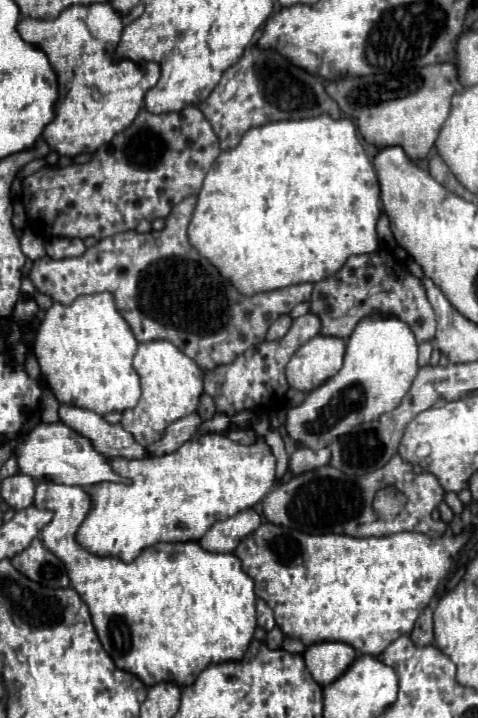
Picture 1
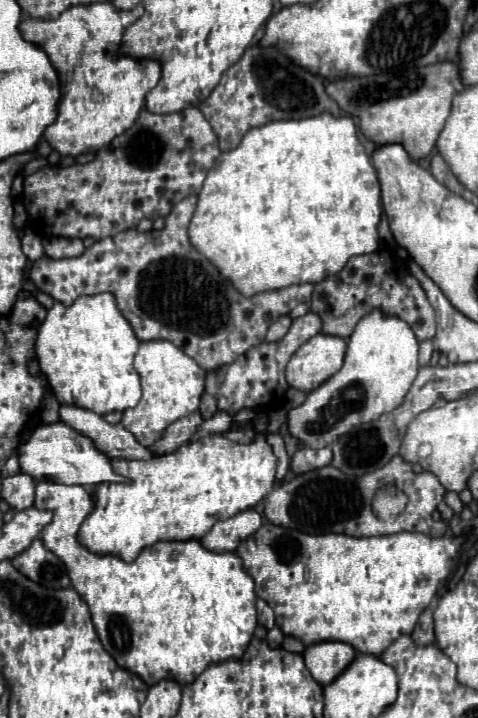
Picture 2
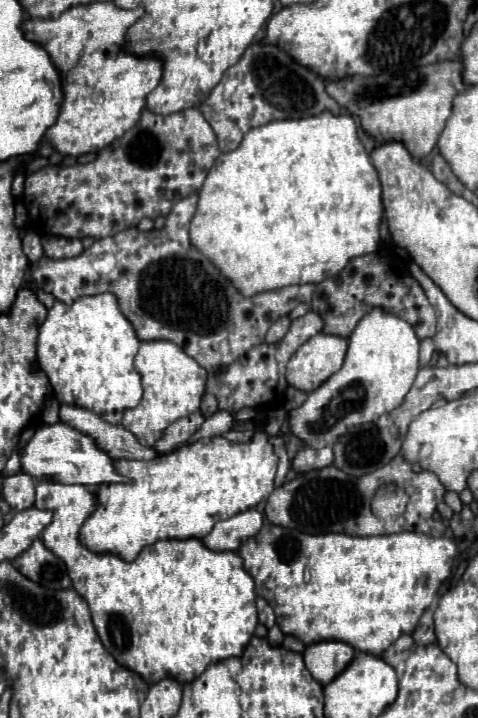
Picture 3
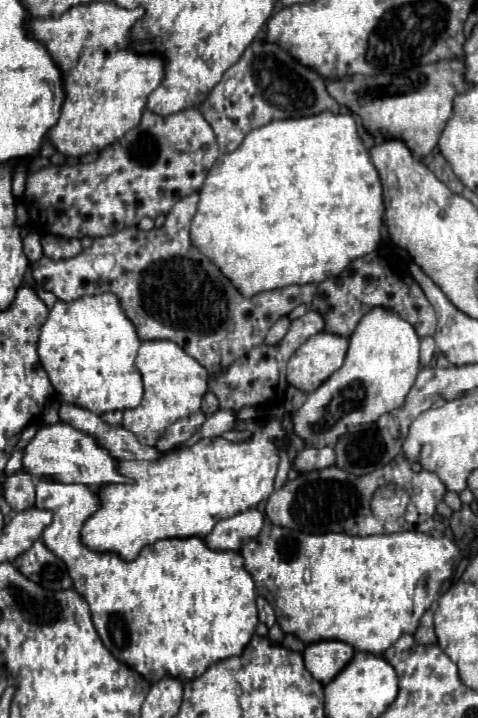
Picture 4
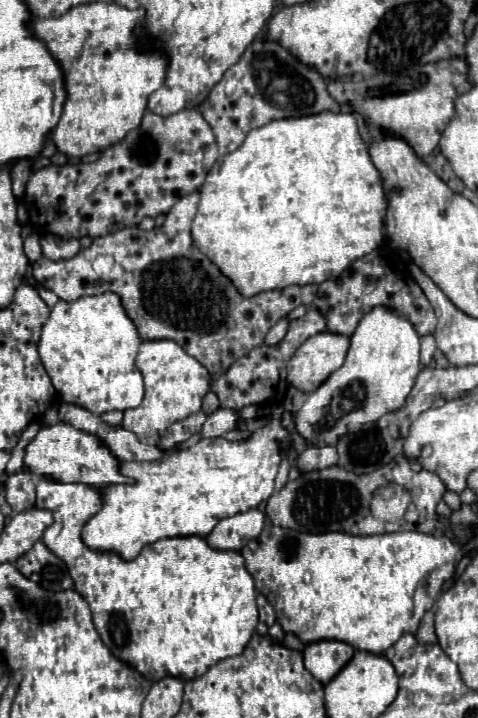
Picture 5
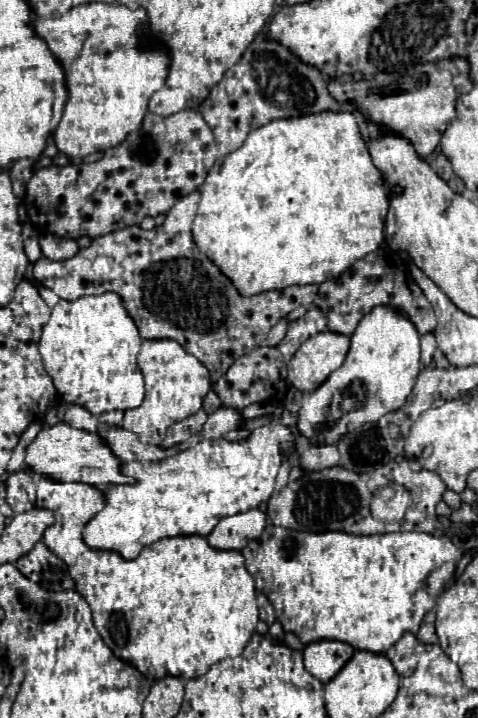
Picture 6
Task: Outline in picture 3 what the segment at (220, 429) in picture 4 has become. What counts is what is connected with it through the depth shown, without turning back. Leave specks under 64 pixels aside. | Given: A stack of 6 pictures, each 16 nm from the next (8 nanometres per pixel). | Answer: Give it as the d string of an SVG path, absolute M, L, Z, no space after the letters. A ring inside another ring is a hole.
M218 410L214 416L204 420L204 436L224 434L224 432L228 432L232 428L232 424L234 424L232 414L224 412L224 410Z

